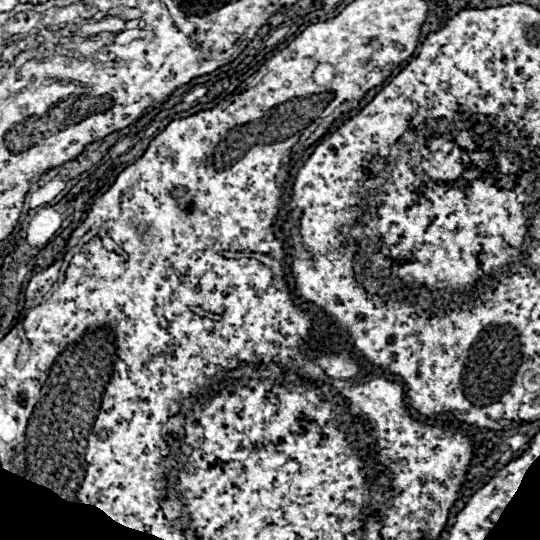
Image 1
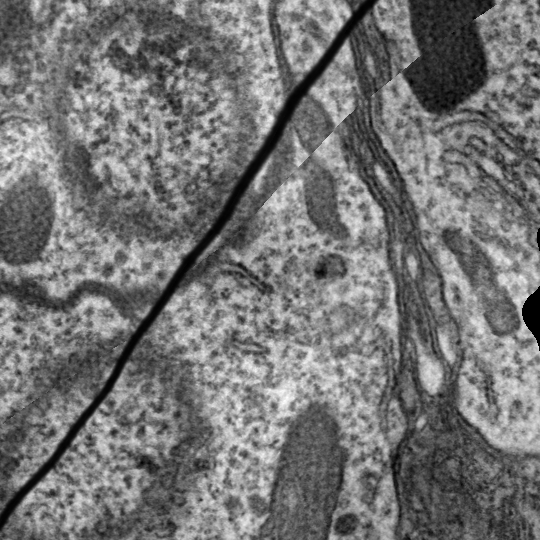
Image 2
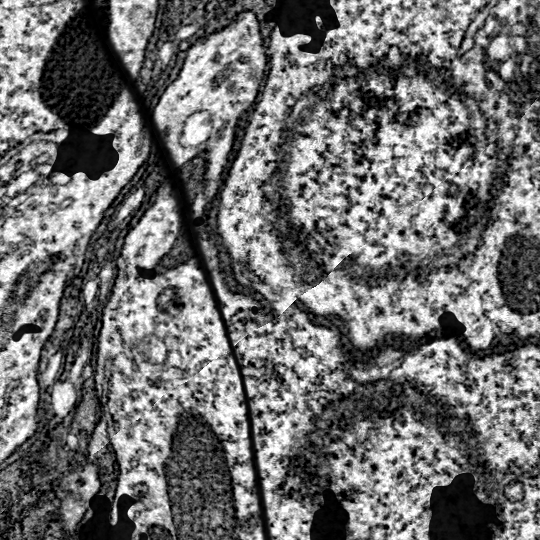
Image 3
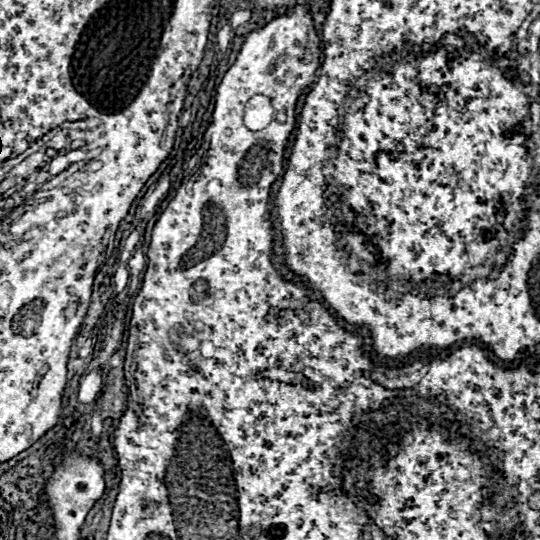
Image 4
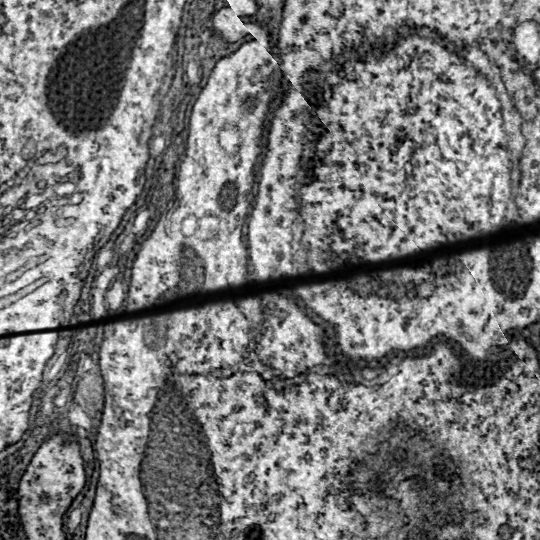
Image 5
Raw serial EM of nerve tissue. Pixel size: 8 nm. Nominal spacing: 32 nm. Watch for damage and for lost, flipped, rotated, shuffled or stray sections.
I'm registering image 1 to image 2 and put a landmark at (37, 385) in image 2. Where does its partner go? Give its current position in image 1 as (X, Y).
(378, 492)

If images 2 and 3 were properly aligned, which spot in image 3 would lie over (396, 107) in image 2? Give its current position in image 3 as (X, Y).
(125, 131)

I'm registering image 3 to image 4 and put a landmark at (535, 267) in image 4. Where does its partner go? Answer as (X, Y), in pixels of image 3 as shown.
(507, 258)

